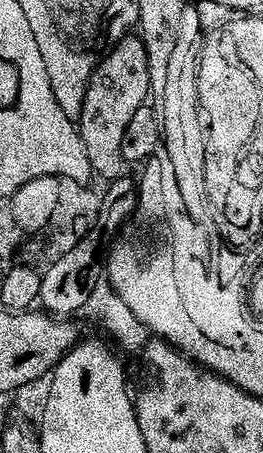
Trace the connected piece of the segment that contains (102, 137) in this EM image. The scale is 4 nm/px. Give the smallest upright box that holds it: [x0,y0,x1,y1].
[80,35,151,180]

